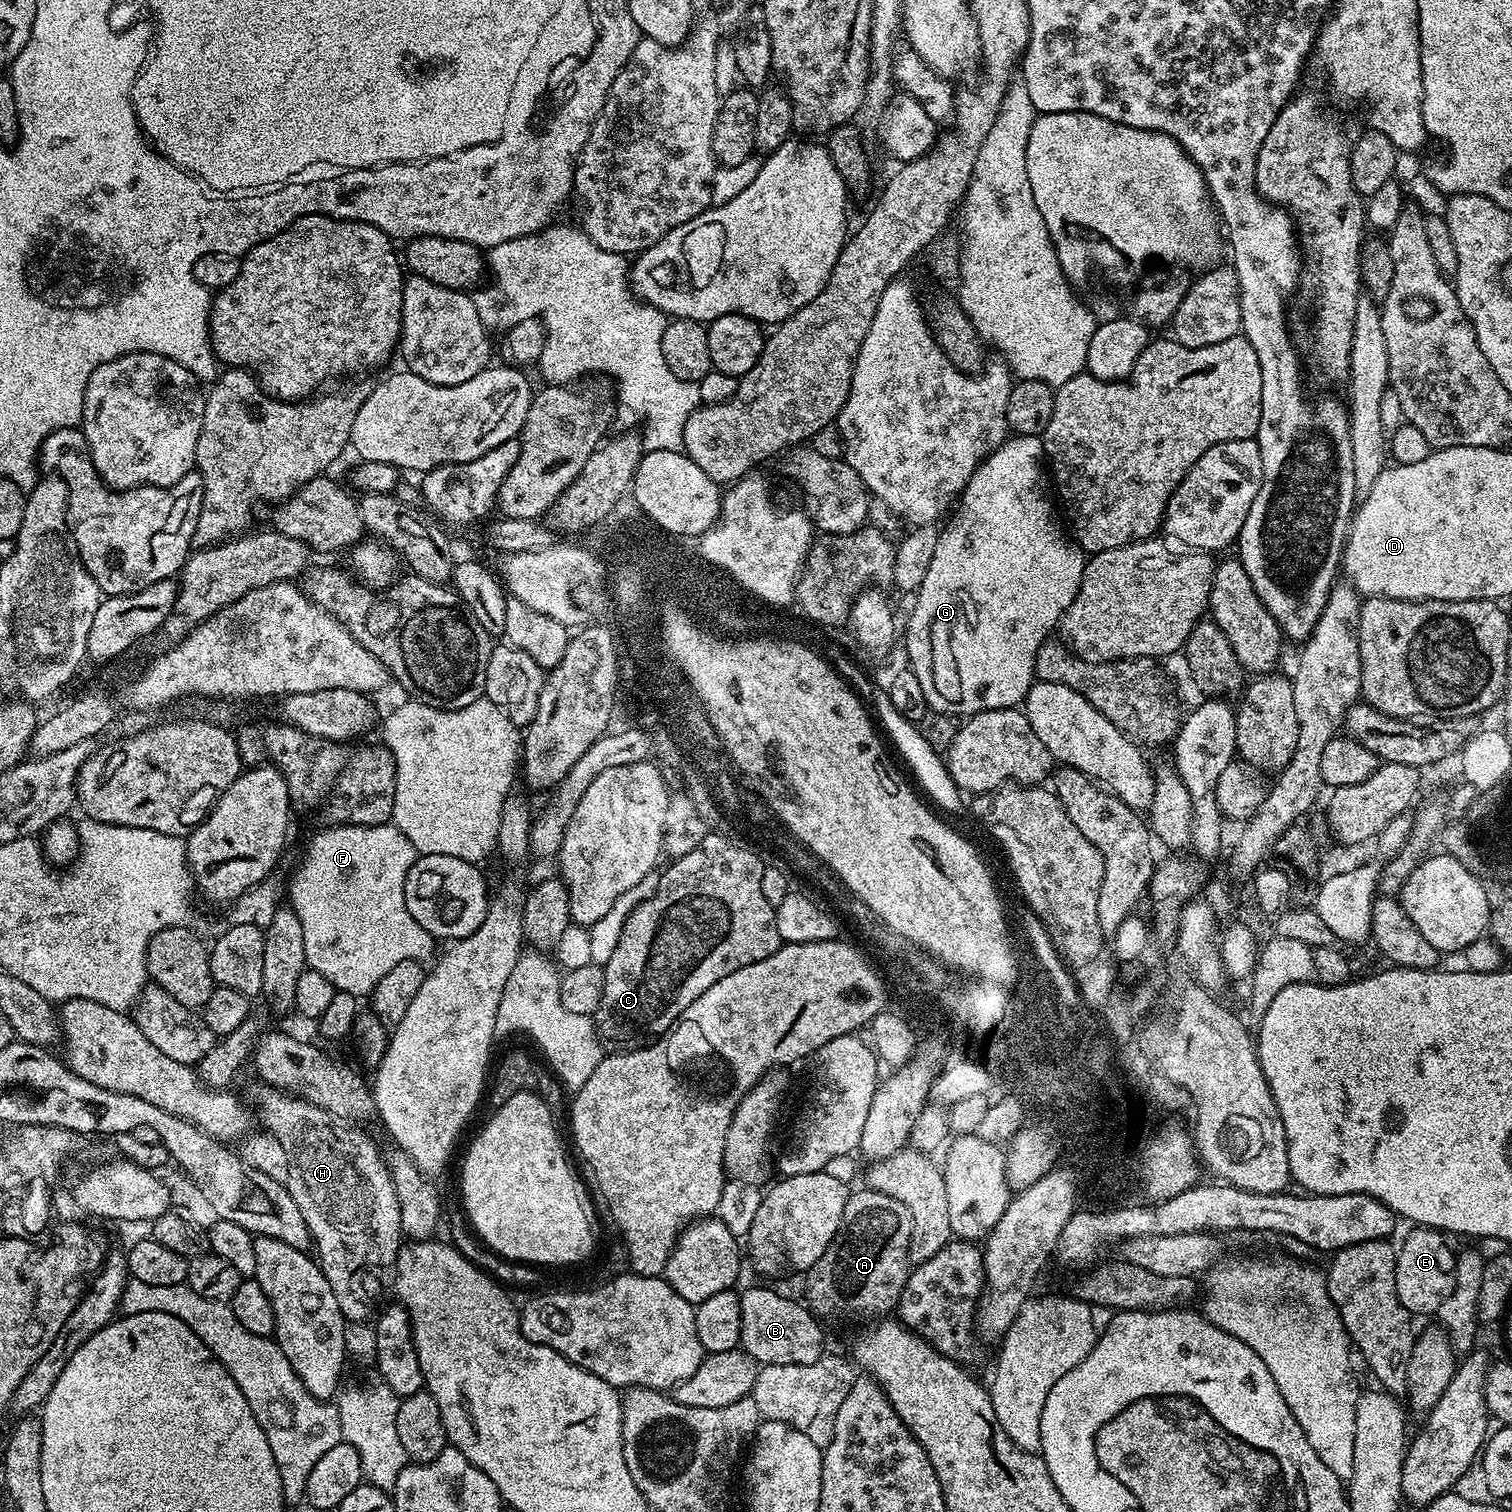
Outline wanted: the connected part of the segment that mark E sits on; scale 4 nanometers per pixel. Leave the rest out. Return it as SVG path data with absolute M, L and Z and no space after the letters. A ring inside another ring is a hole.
M1416 1226L1411 1230L1413 1232L1396 1248L1396 1289L1398 1290L1398 1298L1404 1309L1417 1317L1424 1316L1427 1312L1436 1314L1439 1313L1442 1302L1446 1302L1446 1294L1450 1294L1454 1290L1457 1253L1452 1252L1451 1246L1448 1245L1449 1237L1441 1229Z

